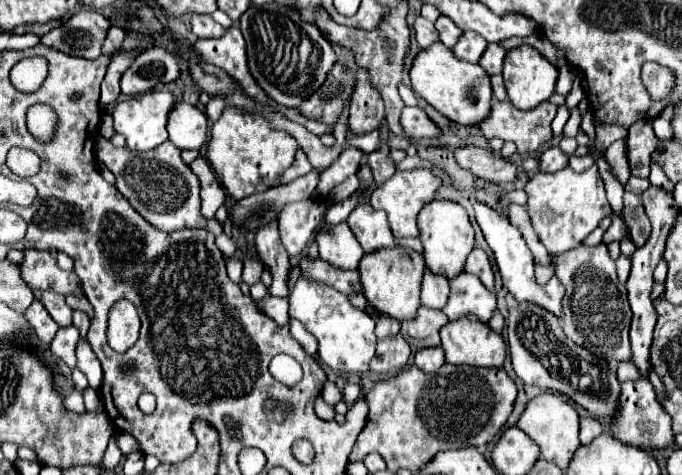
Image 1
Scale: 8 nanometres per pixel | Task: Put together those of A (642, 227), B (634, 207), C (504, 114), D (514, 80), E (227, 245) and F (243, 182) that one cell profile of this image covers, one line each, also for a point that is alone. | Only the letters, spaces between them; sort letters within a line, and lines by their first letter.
A B
C
D
E
F

